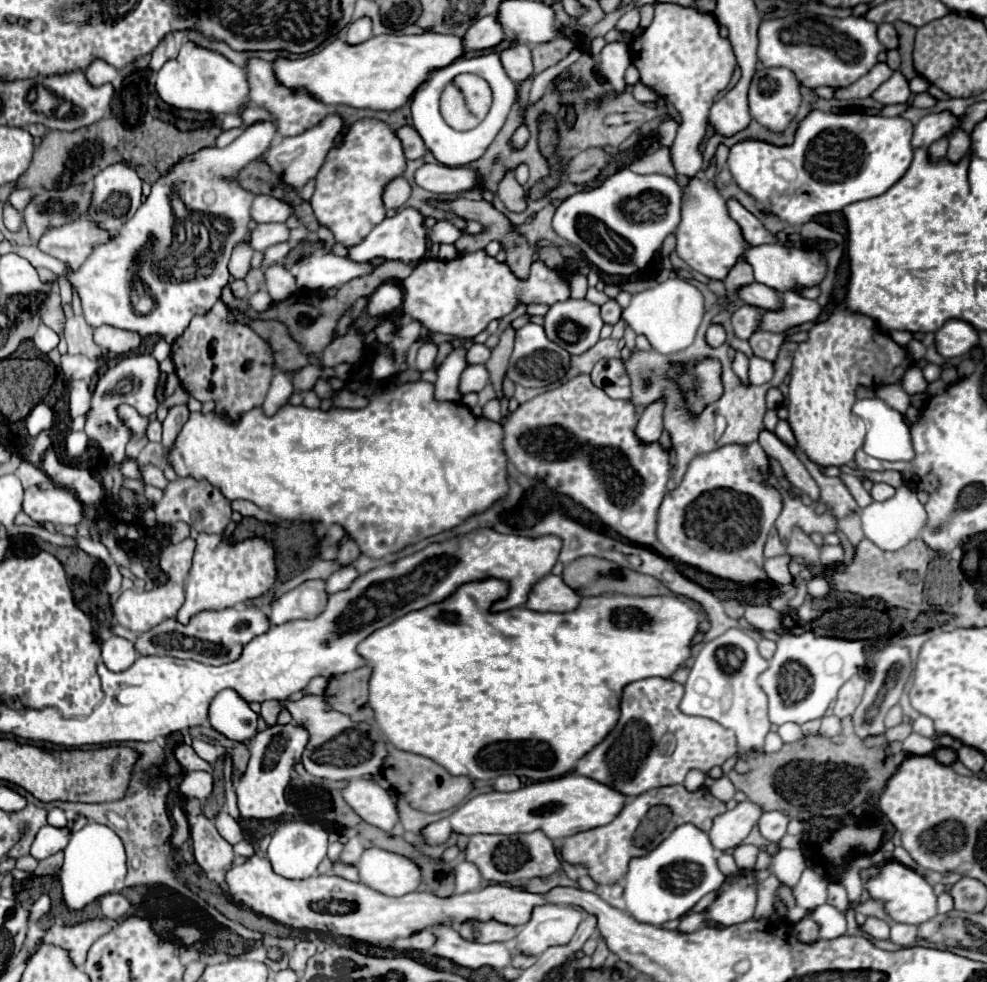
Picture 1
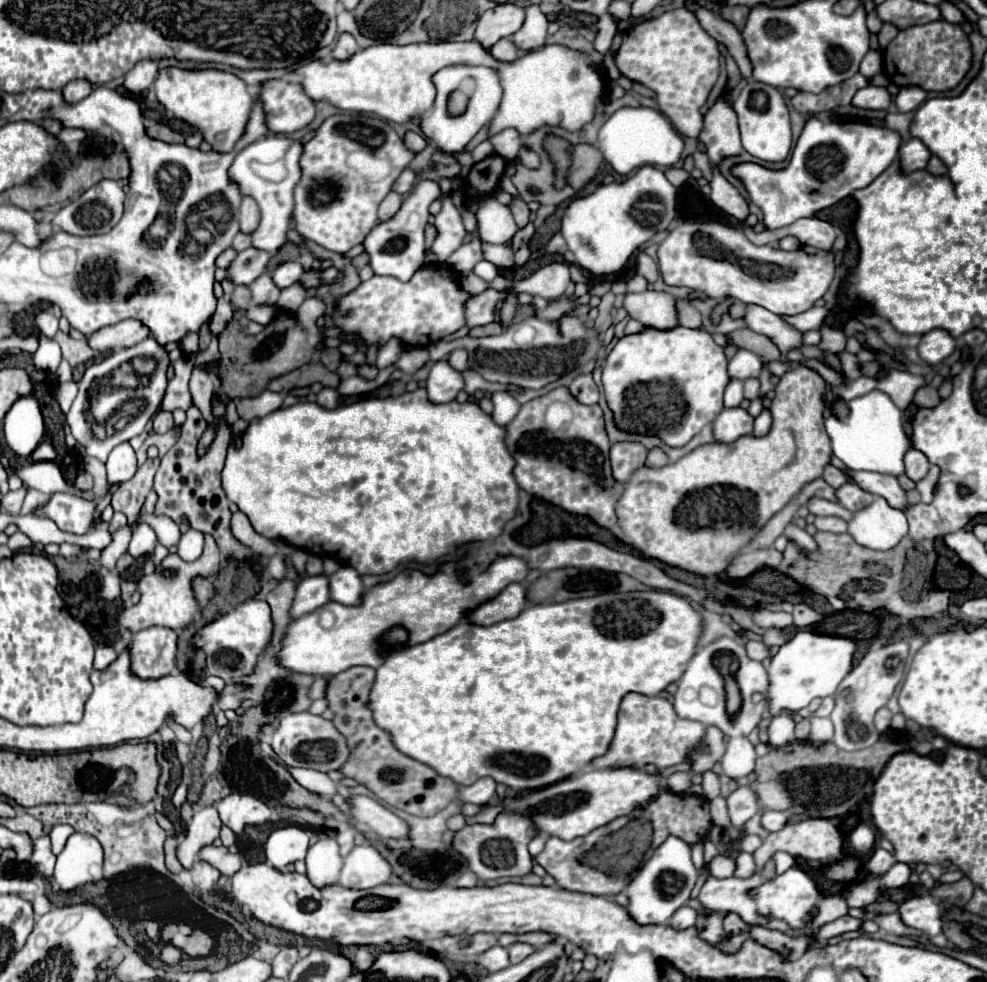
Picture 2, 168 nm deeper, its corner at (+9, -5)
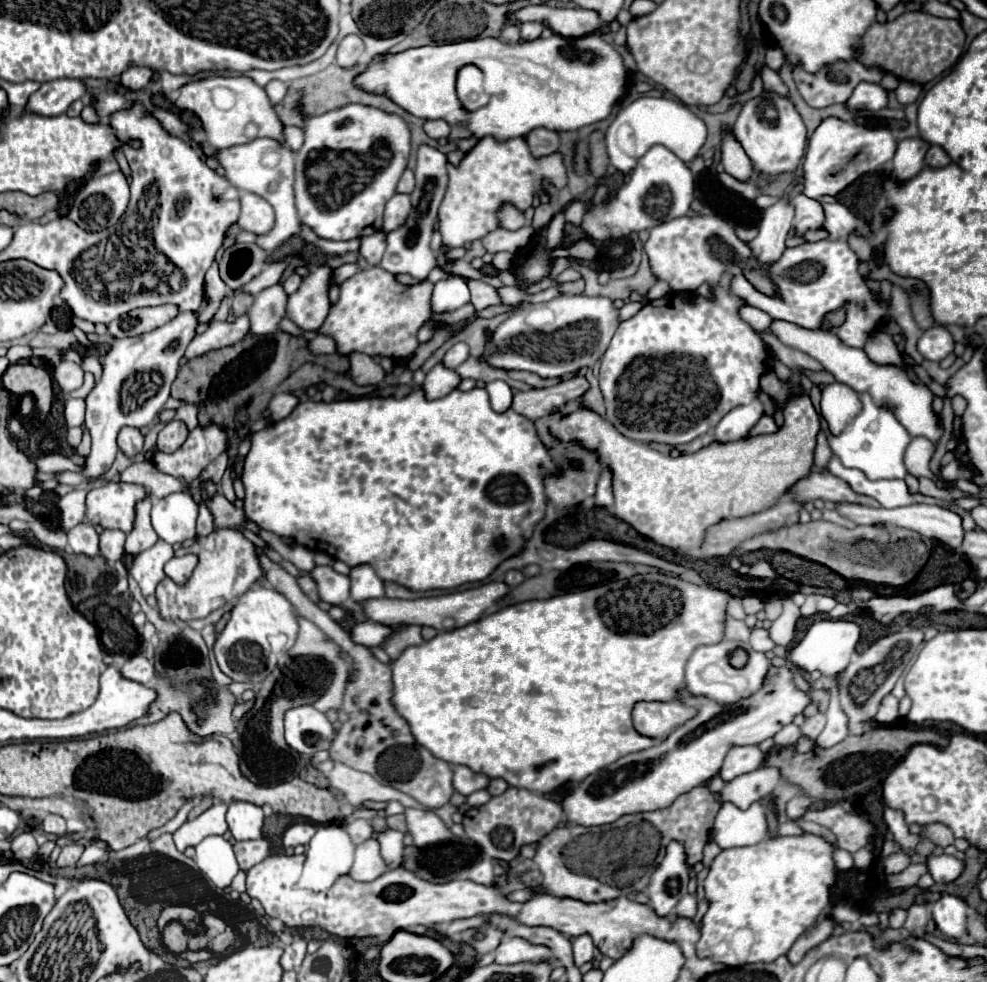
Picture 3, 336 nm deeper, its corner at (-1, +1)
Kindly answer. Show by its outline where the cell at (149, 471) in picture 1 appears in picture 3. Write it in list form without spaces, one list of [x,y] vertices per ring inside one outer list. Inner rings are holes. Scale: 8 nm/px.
[[[123,426],[119,430],[119,436],[117,436],[117,446],[127,454],[127,456],[135,456],[135,454],[141,454],[143,452],[143,436],[137,428],[131,428],[131,426]]]

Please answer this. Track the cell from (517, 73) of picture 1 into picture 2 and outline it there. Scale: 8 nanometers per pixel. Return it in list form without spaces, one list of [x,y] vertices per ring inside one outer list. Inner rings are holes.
[[[503,38],[501,42],[497,42],[489,52],[491,52],[493,58],[497,58],[501,62],[513,62],[513,60],[517,60],[517,48],[513,46],[513,42],[509,38]]]

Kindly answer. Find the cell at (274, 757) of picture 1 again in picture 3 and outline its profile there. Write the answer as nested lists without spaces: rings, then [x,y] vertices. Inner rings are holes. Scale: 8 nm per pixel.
[[[231,802],[225,820],[235,840],[255,840],[255,838],[261,838],[265,814],[255,804]]]

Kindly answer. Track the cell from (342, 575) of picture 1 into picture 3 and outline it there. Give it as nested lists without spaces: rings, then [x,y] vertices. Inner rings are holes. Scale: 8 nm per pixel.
[[[359,566],[353,568],[351,574],[351,598],[355,602],[363,602],[369,598],[381,598],[385,596],[385,588],[383,588],[383,580],[375,574],[375,570],[371,566]]]

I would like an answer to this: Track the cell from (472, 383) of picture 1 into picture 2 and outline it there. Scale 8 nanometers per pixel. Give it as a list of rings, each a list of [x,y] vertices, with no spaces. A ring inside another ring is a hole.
[[[439,360],[429,372],[425,388],[431,402],[443,404],[455,400],[455,396],[465,388],[465,380],[463,374],[453,370],[447,360]]]

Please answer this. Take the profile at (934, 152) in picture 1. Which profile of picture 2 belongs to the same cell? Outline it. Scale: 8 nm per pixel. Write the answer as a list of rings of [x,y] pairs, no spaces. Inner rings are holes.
[[[913,138],[905,146],[901,146],[899,156],[901,156],[901,168],[905,170],[905,174],[909,174],[915,170],[923,170],[929,164],[931,152],[921,140]]]

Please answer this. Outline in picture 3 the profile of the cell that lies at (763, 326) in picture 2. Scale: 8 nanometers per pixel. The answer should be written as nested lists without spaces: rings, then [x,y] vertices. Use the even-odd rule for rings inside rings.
[[[775,320],[771,324],[771,330],[783,344],[787,344],[791,348],[797,348],[797,350],[809,354],[811,358],[819,360],[823,364],[823,368],[835,376],[837,382],[851,386],[855,392],[869,392],[873,396],[875,404],[891,410],[897,416],[897,420],[905,426],[905,430],[909,432],[911,438],[925,436],[933,444],[937,444],[939,438],[943,436],[941,414],[937,414],[933,410],[933,392],[925,384],[911,382],[903,368],[899,368],[899,366],[879,366],[879,364],[871,362],[863,350],[847,348],[845,344],[839,344],[839,338],[831,336],[825,330],[811,332],[811,330],[805,330],[805,328],[795,328],[795,324],[787,324],[783,320]]]

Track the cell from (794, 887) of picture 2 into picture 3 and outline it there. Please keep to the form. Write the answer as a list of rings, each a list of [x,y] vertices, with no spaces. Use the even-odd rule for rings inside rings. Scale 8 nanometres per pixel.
[[[803,832],[799,836],[769,836],[755,846],[721,850],[709,864],[709,874],[703,882],[709,908],[701,920],[697,954],[725,966],[771,962],[787,954],[795,940],[815,924],[815,920],[829,904],[831,890],[837,880],[837,870],[833,862],[835,848],[837,846],[827,842],[823,836]]]

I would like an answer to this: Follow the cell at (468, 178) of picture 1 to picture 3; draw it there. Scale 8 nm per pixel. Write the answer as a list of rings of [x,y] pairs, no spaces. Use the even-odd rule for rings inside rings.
[[[405,170],[399,184],[397,184],[397,192],[401,194],[411,194],[415,188],[415,178],[413,178],[413,172],[411,170]]]

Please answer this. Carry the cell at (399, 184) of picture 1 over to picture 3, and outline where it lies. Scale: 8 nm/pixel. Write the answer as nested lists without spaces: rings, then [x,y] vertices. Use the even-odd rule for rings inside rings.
[[[395,194],[387,206],[385,206],[385,216],[383,216],[383,230],[391,232],[399,228],[411,212],[411,198],[407,194]]]

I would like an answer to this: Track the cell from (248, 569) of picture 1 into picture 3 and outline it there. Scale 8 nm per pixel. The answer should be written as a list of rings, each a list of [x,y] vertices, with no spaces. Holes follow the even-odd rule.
[[[137,654],[131,660],[127,660],[119,672],[123,678],[139,682],[139,684],[149,684],[155,678],[155,668],[147,662],[147,658],[143,654]]]

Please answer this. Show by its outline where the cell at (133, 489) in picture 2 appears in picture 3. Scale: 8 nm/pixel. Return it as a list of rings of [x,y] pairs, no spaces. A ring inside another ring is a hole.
[[[145,498],[137,504],[135,528],[131,534],[127,534],[127,540],[125,540],[125,552],[131,556],[137,556],[139,552],[151,548],[159,540],[159,536],[151,528],[149,512],[151,512],[151,498]]]

